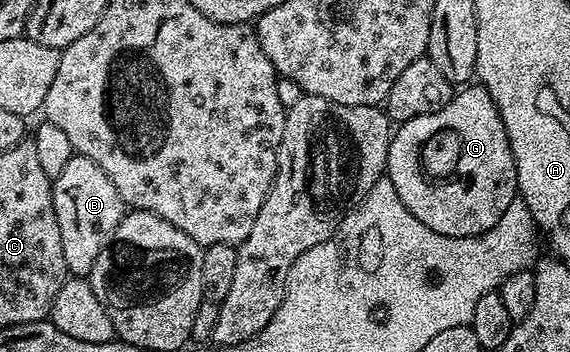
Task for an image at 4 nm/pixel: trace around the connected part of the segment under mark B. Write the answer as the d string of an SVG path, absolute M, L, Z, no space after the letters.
M77 153L71 157L68 165L64 165L60 177L52 180L52 186L67 272L74 277L89 276L92 265L96 265L96 257L100 257L100 249L108 246L125 217L127 205L120 193L116 193L116 185L112 185L108 173L104 173L96 161L88 161L88 157Z

